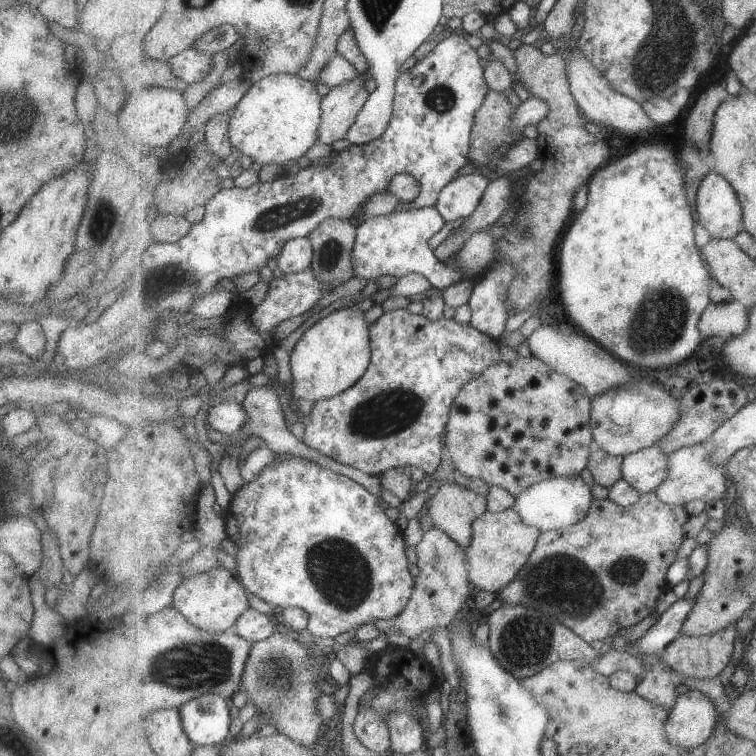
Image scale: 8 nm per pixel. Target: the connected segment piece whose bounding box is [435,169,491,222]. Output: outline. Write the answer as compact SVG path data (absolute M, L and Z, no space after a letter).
M481 169L468 175L457 177L441 191L435 204L447 222L469 218L483 200L489 188L487 173Z

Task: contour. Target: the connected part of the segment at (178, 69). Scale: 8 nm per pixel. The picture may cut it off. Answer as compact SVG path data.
M189 48L167 61L171 64L175 76L192 85L202 81L209 74L209 70L214 67L213 57L211 53Z

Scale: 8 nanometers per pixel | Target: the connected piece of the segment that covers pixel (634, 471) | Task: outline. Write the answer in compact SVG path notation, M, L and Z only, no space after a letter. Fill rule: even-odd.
M658 443L628 454L624 458L621 465L622 478L639 492L656 492L657 488L667 480L671 454L665 454Z

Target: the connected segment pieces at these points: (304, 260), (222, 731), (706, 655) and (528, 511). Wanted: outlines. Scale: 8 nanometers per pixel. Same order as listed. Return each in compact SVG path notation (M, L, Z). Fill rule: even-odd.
M309 237L293 238L276 258L280 273L297 274L309 270L314 261L314 246Z
M207 693L194 698L180 708L183 728L197 745L224 744L230 740L230 701L220 694Z
M729 624L725 630L717 634L688 638L686 635L679 635L669 646L666 646L660 653L665 666L673 668L689 678L715 678L731 662L733 644L737 638L737 626Z
M559 476L559 478L534 484L523 494L516 496L517 502L514 508L521 514L521 520L527 526L535 526L541 531L566 529L587 518L594 499L591 496L591 487L585 484L580 476L573 476L573 478Z

